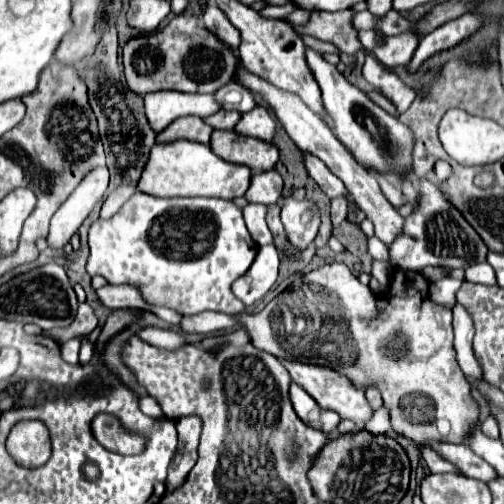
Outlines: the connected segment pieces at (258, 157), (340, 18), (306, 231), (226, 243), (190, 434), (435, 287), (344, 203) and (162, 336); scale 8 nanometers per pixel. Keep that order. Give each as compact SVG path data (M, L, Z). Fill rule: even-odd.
M214 130L212 140L210 140L210 148L216 156L222 156L222 160L248 166L252 172L272 170L278 162L278 148L276 146L262 142L262 140L238 136L236 132Z
M352 10L312 12L310 22L294 30L302 34L310 34L326 42L332 42L340 52L354 56L358 50L362 50L362 44L356 38L358 32L352 28L352 16L354 16Z
M286 198L282 206L282 224L286 230L288 242L302 252L316 238L316 232L320 226L318 208L308 200Z
M134 192L134 196L108 220L102 220L98 218L92 226L90 226L90 232L88 232L88 246L90 246L90 256L88 256L88 262L86 262L86 270L90 276L102 276L108 280L108 284L130 284L130 286L138 286L140 292L142 292L142 298L148 302L148 304L158 304L158 306L166 306L166 308L174 308L176 312L180 312L182 316L191 316L188 314L200 314L202 313L202 326L200 326L200 334L209 335L215 333L220 329L232 327L224 326L226 322L236 322L236 312L244 312L244 304L232 294L230 286L236 278L240 278L248 268L250 264L254 262L256 258L256 244L254 240L250 238L248 230L246 230L246 224L244 224L244 218L242 218L242 210L238 206L234 206L230 200L220 200L220 198L156 198L156 196L148 196L144 192ZM216 324L222 324L222 328L218 330L212 330L210 326L216 326Z
M186 416L176 420L178 428L178 452L174 454L174 460L170 462L170 472L166 478L166 490L176 490L186 480L188 472L198 460L198 440L202 422L196 416Z
M440 278L430 284L430 298L446 308L454 308L456 304L456 288L462 286L462 280L456 278Z
M338 196L330 200L330 212L332 212L332 226L340 226L346 220L348 214L348 200L344 196Z
M146 328L146 330L142 330L138 336L140 336L142 340L146 340L148 344L158 346L158 348L170 348L170 350L174 350L174 348L180 348L182 344L186 344L184 338L182 338L178 332L174 332L174 330Z

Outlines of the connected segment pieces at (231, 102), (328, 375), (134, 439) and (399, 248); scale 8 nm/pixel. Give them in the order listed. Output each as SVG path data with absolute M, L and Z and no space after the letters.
M224 84L218 92L214 92L214 100L218 100L222 110L236 110L236 112L248 112L256 106L254 96L250 90L246 90L240 84Z
M282 362L282 364L284 364L286 370L290 372L292 380L294 380L298 386L302 386L302 388L320 404L320 408L334 410L334 412L338 412L342 418L354 420L358 428L362 428L366 420L370 420L372 408L370 408L364 392L360 392L358 388L354 388L352 382L350 382L346 376L334 372L332 368L314 366L314 364L298 364L298 362Z
M98 414L92 422L92 430L104 448L123 455L140 454L148 442L144 432L126 428L114 414Z
M420 180L420 194L418 208L404 222L404 234L398 236L390 246L390 266L422 272L426 266L468 268L472 264L484 262L488 254L486 244L464 220L464 216L444 198L440 188L428 180Z

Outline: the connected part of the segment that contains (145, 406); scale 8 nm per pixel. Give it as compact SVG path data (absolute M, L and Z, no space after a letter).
M144 396L144 398L140 400L140 410L142 410L146 416L150 416L150 418L164 418L164 416L162 416L162 410L160 410L158 404L152 400L152 396Z

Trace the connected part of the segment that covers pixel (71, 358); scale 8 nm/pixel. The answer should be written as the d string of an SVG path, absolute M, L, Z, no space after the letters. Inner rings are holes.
M64 342L62 344L62 358L70 364L78 362L78 350L80 350L80 342Z

